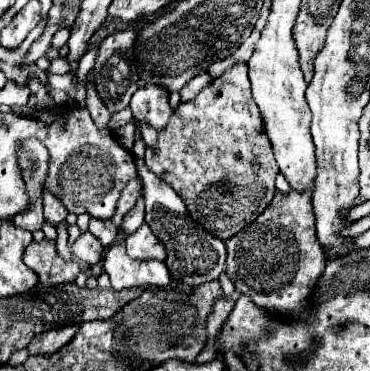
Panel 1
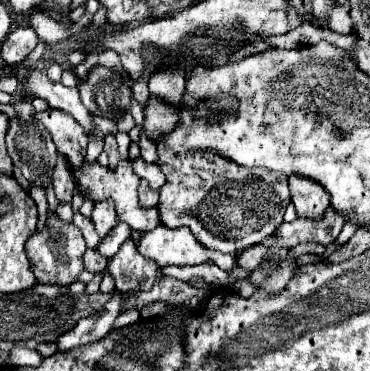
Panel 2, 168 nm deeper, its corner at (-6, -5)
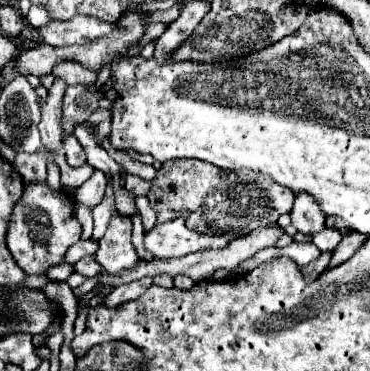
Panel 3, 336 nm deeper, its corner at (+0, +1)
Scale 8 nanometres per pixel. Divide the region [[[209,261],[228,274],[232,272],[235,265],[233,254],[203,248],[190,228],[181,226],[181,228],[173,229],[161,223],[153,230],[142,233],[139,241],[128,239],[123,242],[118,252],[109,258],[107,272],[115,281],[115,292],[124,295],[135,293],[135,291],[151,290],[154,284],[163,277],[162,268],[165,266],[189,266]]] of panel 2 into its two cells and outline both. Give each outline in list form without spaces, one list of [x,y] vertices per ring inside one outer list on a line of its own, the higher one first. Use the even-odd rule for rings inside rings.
[[[164,223],[156,226],[153,230],[149,232],[142,233],[139,241],[137,243],[137,250],[139,254],[144,256],[144,258],[157,262],[160,267],[165,266],[189,266],[194,264],[203,264],[203,262],[211,261],[218,268],[224,270],[224,272],[232,272],[232,268],[235,265],[235,257],[230,253],[222,253],[217,250],[210,250],[208,248],[203,248],[199,240],[196,240],[190,228],[186,226],[181,226],[181,228],[168,228]]]
[[[132,239],[123,242],[109,258],[107,272],[115,281],[115,292],[123,295],[149,291],[163,277],[162,267],[139,254],[137,243]]]

